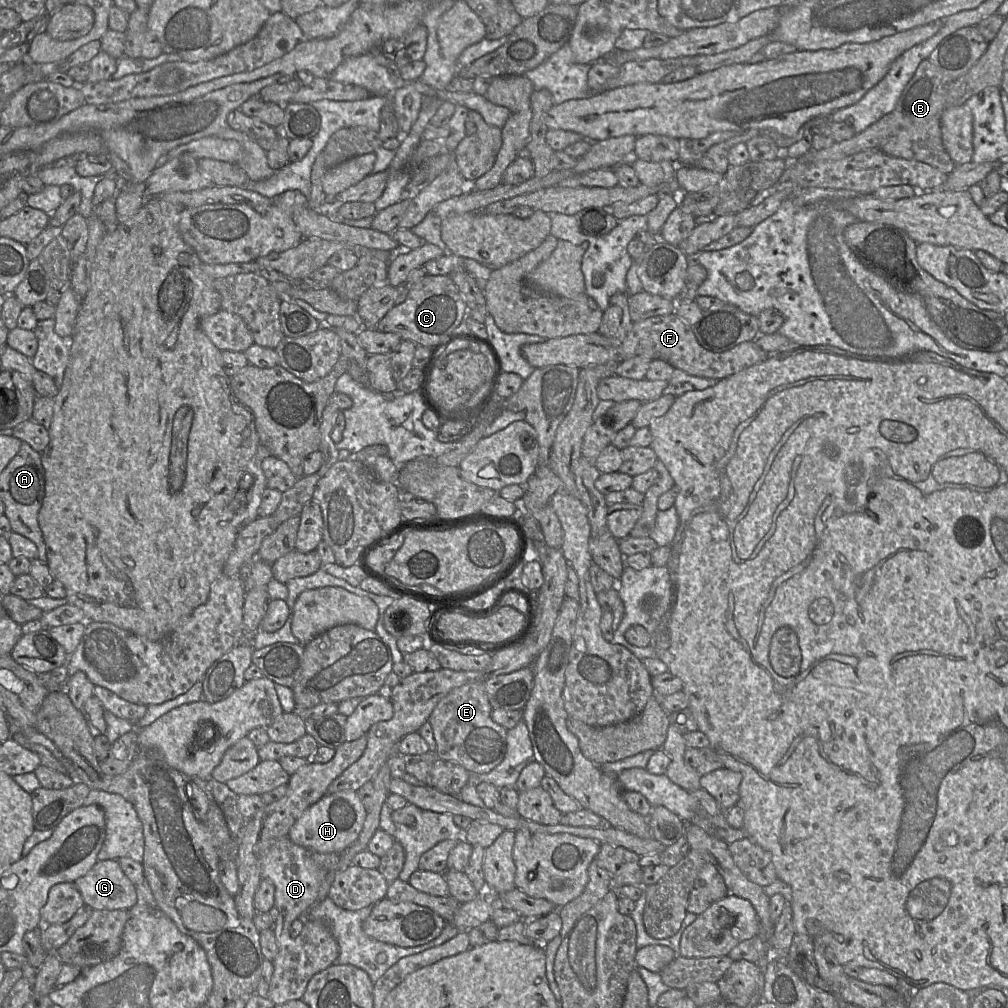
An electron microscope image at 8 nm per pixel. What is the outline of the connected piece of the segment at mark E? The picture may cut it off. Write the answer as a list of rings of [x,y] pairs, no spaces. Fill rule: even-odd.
[[[469,683],[450,691],[427,721],[433,731],[437,758],[456,763],[471,775],[487,774],[497,767],[506,754],[507,730],[491,719],[492,710],[484,683]]]

